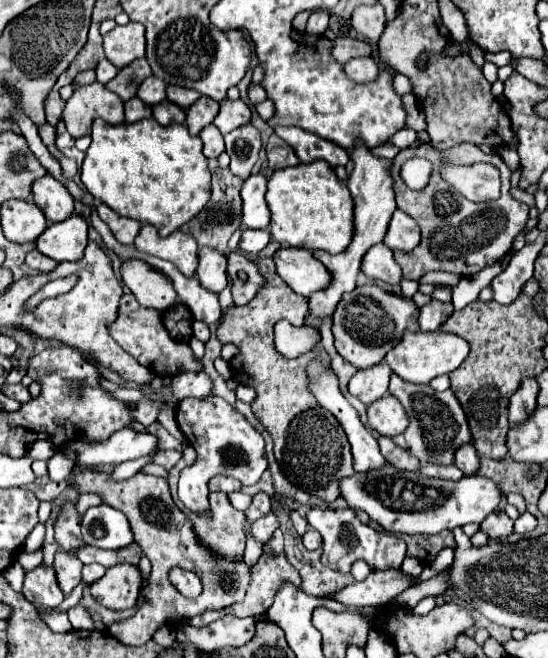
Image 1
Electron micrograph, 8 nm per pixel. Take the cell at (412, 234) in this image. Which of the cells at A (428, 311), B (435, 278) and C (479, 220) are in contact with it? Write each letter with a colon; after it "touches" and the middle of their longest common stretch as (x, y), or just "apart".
A: apart
B: apart
C: touches (418, 227)

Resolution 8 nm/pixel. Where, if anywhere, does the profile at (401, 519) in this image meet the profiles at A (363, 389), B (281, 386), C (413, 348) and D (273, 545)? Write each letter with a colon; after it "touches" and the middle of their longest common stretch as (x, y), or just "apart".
A: apart
B: touches (344, 478)
C: apart
D: apart

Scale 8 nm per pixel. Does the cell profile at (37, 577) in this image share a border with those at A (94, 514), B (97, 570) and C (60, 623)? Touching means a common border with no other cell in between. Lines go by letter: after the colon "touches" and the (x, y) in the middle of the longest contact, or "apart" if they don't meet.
A: apart
B: apart
C: touches (45, 606)

